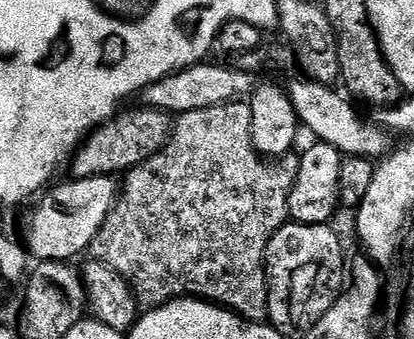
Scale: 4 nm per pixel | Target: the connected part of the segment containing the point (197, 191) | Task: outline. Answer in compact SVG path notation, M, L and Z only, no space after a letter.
M249 102L212 105L177 116L169 141L148 161L125 172L118 200L90 242L89 254L108 265L108 269L116 269L135 295L147 295L151 304L193 297L226 307L252 323L266 323L270 318L264 266L266 246L288 222L288 197L296 181L298 160L294 153L273 161L259 155L252 145Z

